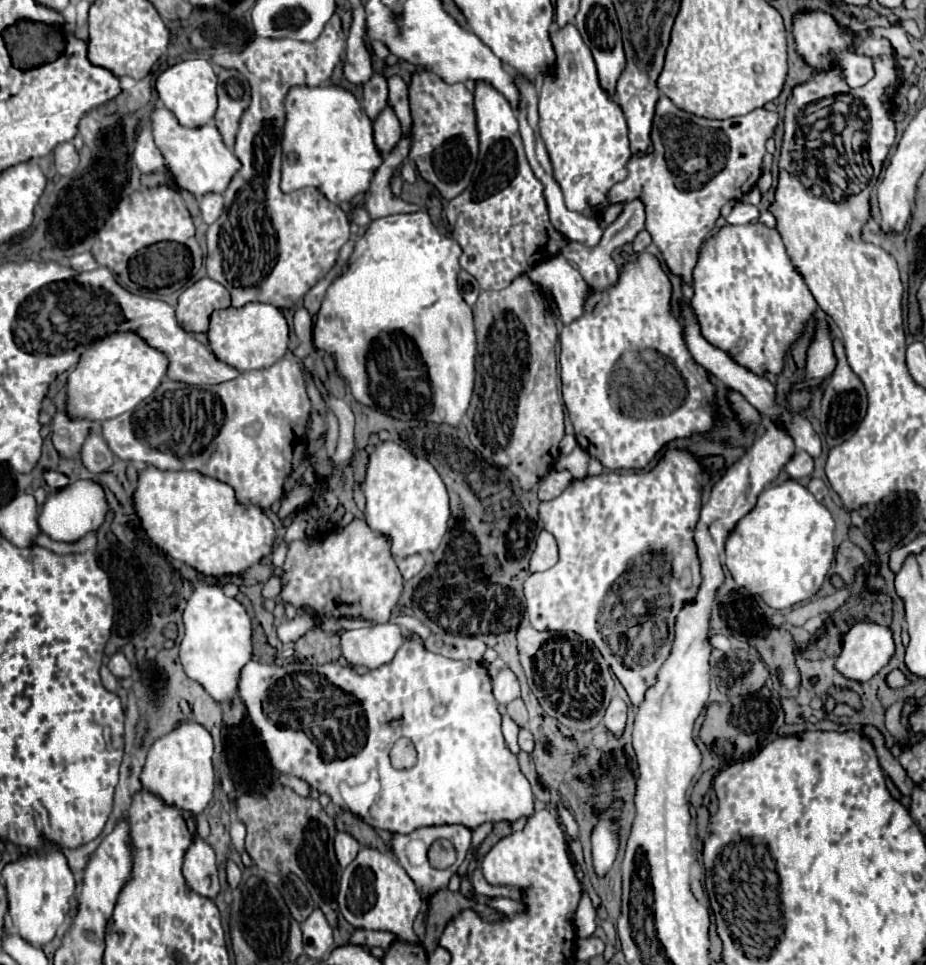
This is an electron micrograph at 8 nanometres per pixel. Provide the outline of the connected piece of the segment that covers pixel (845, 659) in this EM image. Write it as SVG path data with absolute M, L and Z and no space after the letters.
M855 623L843 639L843 651L835 659L835 669L857 683L869 681L895 653L891 629L875 623Z

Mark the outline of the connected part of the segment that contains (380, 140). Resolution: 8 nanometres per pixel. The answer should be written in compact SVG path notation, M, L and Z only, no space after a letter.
M387 105L381 111L381 115L375 119L373 127L375 127L375 143L381 149L381 153L387 155L393 149L393 145L401 139L401 123L391 105Z

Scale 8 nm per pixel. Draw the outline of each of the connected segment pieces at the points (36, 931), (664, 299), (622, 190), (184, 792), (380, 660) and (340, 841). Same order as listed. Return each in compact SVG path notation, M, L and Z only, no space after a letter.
M49 845L47 849L43 849L41 855L35 857L21 855L15 863L9 863L1 875L5 879L9 915L19 935L31 945L37 947L47 945L55 937L57 929L65 923L65 913L69 913L71 897L75 895L77 889L77 883L67 867L63 853L55 845Z
M641 253L635 261L629 261L623 267L623 271L619 273L619 283L615 287L611 287L603 293L591 293L589 299L587 299L587 305L585 305L585 315L579 317L577 321L573 321L571 325L563 327L563 331L559 335L559 341L561 341L559 361L561 361L561 379L563 379L563 401L565 401L565 407L569 411L569 419L575 427L575 439L591 457L599 459L603 463L603 467L607 467L611 471L617 471L617 469L645 469L649 465L649 461L669 441L685 439L685 437L693 437L693 435L707 435L713 429L717 415L713 415L711 411L701 409L701 399L703 399L703 393L707 393L711 397L717 397L717 391L711 385L711 381L707 379L707 375L705 375L707 371L703 369L703 375L701 375L701 367L691 359L691 353L685 347L681 323L677 321L677 317L671 315L671 283L669 283L669 277L665 275L661 263L657 261L657 257L653 257L649 253Z
M661 95L653 119L653 153L633 155L629 175L609 191L605 205L615 199L641 199L647 211L645 229L659 247L669 271L683 283L693 285L693 267L697 265L703 241L717 229L721 207L731 199L741 199L761 177L765 143L775 135L779 123L777 111L755 109L743 117L709 121L681 111L669 97Z
M179 723L171 733L157 739L141 771L141 783L147 791L159 795L165 803L187 809L191 813L201 813L213 799L213 737L201 723Z
M385 623L345 631L341 635L341 651L351 665L377 669L393 661L393 655L399 651L403 641L405 635L401 627L395 623Z
M339 831L335 835L335 853L339 859L339 865L345 869L359 853L361 845L357 843L357 839L353 839L353 835L345 835L345 831Z

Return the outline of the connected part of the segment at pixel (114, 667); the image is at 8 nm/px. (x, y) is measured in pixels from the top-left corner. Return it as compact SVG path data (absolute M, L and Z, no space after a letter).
M115 653L107 667L113 671L113 675L117 679L125 679L125 677L131 675L131 665L129 665L129 661L127 661L127 657L123 653Z

